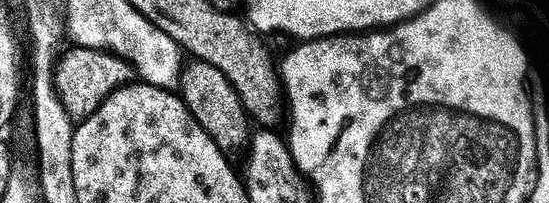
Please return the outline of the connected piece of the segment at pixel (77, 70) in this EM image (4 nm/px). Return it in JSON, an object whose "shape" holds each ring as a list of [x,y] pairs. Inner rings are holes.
{"shape":[[[74,46],[67,49],[58,61],[54,74],[54,89],[67,116],[79,124],[93,115],[113,92],[131,85],[135,76],[133,68],[115,54]]]}

